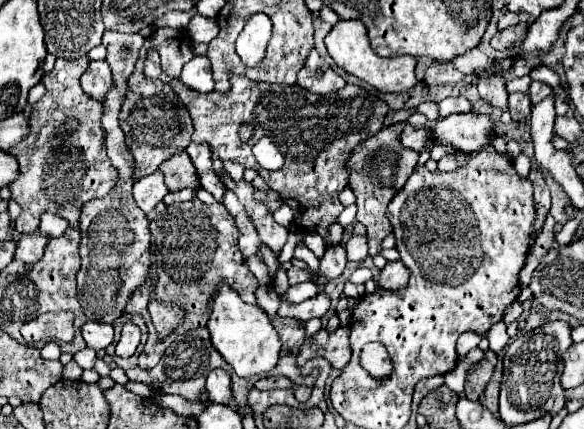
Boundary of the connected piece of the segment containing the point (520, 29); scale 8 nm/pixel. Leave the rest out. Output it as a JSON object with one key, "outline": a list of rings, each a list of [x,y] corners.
{"outline":[[[518,24],[518,26],[510,26],[510,28],[504,28],[504,30],[498,30],[494,34],[494,38],[490,40],[490,46],[494,50],[506,50],[506,46],[518,42],[518,38],[522,38],[522,34],[526,34],[526,28],[528,26]]]}

